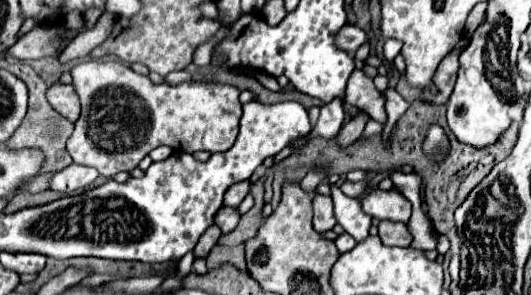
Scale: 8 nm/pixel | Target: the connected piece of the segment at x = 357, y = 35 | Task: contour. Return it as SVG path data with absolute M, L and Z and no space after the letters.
M346 24L344 28L340 28L340 30L336 32L334 40L336 40L336 46L338 46L338 48L342 48L342 50L348 52L348 54L354 54L356 48L358 48L362 42L368 40L368 34L366 34L364 30L360 30L358 26Z

